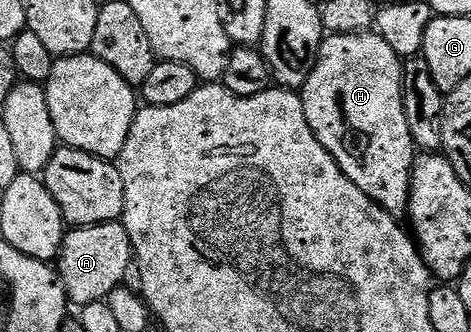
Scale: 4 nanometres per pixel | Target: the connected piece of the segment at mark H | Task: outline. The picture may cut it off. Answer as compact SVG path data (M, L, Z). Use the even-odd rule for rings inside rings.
M373 31L365 33L336 33L327 36L323 40L318 52L316 67L312 67L312 75L308 75L308 79L302 84L300 90L300 96L304 103L306 122L316 135L316 139L320 139L320 143L328 151L328 155L332 155L332 159L336 159L340 171L344 175L348 175L348 179L352 179L352 183L356 183L356 187L360 187L360 191L364 191L364 195L368 195L368 199L375 201L384 212L390 213L396 219L405 218L410 207L410 172L414 166L414 158L416 156L416 146L412 135L408 131L408 119L404 119L402 63L403 58L398 57L396 51L392 51L392 47L388 47L388 43L384 43L384 39L380 39L377 33Z

